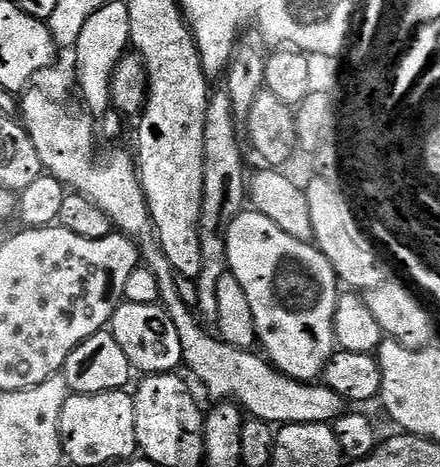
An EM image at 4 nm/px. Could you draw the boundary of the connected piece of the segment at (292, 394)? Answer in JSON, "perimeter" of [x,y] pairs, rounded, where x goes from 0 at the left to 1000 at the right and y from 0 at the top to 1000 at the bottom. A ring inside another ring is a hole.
{"perimeter":[[[423,672],[432,677],[402,677],[393,679],[395,696],[400,698],[400,707],[409,715],[409,741],[414,743],[414,779],[420,786],[432,786],[432,797],[443,805],[445,812],[452,814],[455,820],[468,829],[468,839],[477,848],[489,848],[484,854],[495,861],[520,861],[527,865],[539,865],[543,874],[550,876],[552,884],[561,893],[598,899],[600,906],[616,912],[639,912],[643,908],[748,908],[757,910],[761,899],[775,895],[775,891],[784,891],[791,880],[789,859],[777,854],[773,844],[764,844],[752,831],[741,829],[739,820],[732,818],[689,818],[682,814],[664,814],[652,805],[641,803],[639,797],[625,792],[593,760],[575,762],[580,756],[575,752],[561,749],[557,745],[532,745],[518,734],[507,732],[493,717],[480,715],[475,719],[473,713],[466,711],[464,704],[457,702],[450,692],[455,692],[452,679],[441,672]]]}

